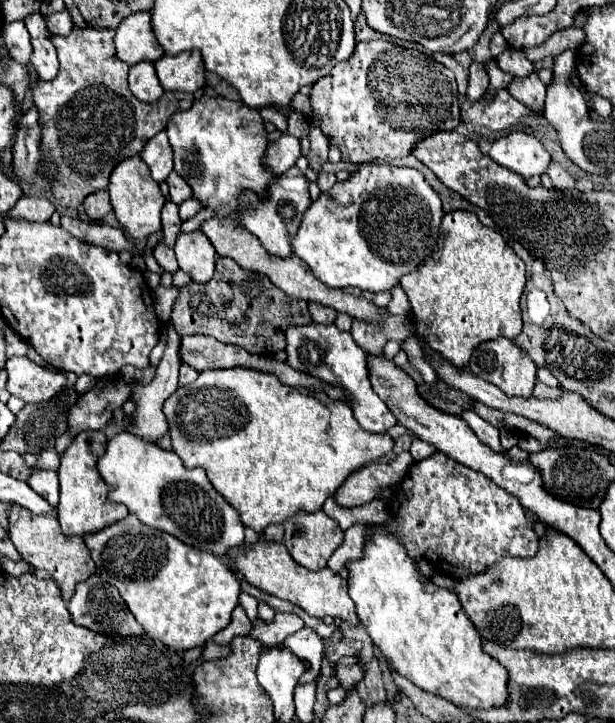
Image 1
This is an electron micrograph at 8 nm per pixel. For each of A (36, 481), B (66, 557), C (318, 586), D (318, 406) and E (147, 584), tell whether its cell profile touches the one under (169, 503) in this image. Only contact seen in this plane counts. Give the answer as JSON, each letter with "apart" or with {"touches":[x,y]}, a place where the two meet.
{"A":"apart","B":"apart","C":{"touches":[231,548]},"D":{"touches":[211,485]},"E":{"touches":[174,536]}}

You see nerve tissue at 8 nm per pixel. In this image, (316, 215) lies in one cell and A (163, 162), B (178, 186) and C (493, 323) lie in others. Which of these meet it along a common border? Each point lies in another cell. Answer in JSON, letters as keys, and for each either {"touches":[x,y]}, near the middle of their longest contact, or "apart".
{"A":"apart","B":"apart","C":{"touches":[428,257]}}

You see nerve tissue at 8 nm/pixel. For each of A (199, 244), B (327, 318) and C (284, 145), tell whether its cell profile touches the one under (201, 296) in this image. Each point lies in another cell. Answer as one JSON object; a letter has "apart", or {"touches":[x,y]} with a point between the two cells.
{"A":{"touches":[211,276]},"B":{"touches":[310,313]},"C":"apart"}

